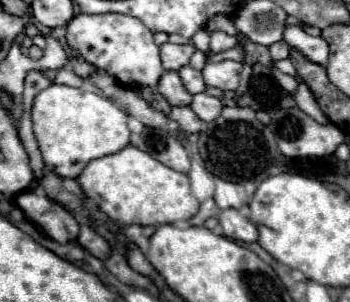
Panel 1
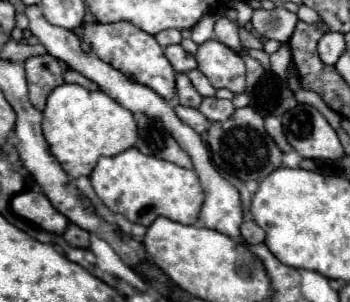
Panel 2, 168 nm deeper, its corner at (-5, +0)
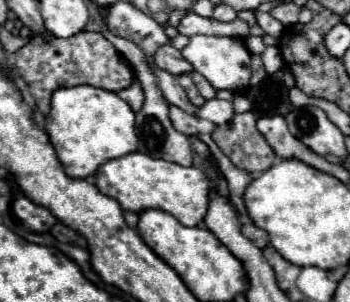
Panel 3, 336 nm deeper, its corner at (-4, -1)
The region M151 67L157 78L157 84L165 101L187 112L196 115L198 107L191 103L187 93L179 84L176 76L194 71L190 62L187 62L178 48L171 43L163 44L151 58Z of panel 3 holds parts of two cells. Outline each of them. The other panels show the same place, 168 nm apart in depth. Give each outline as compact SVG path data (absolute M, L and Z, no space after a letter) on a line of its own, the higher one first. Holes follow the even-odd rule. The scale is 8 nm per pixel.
M171 43L163 44L158 48L151 58L151 63L156 68L165 70L165 72L175 76L194 71L191 63L187 62L179 49L173 47Z
M152 63L151 67L157 78L159 89L161 89L161 92L165 97L165 101L170 105L181 108L181 110L184 110L187 114L196 115L198 107L191 103L191 100L187 97L187 93L179 84L176 76L165 72L165 70L156 68Z

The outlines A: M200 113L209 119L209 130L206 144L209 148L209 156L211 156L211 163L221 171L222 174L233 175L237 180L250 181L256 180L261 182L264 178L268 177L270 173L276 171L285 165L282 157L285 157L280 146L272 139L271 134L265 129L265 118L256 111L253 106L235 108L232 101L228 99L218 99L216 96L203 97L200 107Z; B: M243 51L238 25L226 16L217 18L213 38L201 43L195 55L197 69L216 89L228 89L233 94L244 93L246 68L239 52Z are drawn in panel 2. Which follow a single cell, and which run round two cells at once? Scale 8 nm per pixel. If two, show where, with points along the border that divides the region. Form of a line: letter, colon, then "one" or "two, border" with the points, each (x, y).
A: two, border (235, 108), (233, 113), (224, 120), (212, 121), (210, 123)
B: two, border (213, 38), (226, 45), (238, 52)

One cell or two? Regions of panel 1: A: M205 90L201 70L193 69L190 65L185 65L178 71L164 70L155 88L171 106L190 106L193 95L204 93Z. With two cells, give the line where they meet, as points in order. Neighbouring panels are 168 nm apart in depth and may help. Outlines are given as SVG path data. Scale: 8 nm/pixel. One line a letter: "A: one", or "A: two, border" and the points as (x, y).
A: two, border (178, 71), (180, 81), (192, 95)

